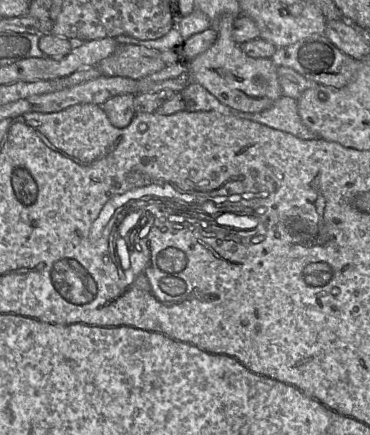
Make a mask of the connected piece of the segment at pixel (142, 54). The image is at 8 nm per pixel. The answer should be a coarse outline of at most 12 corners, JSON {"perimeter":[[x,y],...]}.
{"perimeter":[[119,45],[97,67],[101,76],[139,80],[166,64],[157,49]]}

